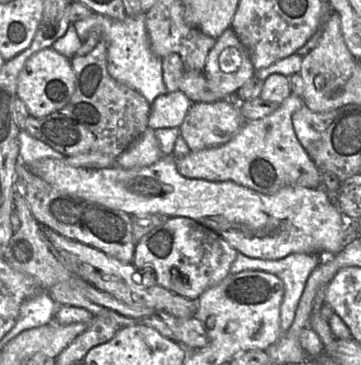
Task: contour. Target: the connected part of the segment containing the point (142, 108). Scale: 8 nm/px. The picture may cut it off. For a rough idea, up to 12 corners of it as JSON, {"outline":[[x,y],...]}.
{"outline":[[104,40],[71,66],[68,104],[23,130],[64,156],[117,158],[151,104],[110,76]]}

